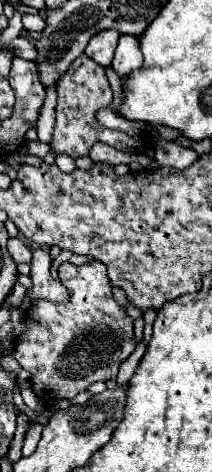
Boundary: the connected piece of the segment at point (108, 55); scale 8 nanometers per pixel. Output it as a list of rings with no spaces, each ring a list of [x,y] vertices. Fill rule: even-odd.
[[[102,30],[102,32],[98,32],[98,34],[94,34],[90,38],[84,54],[90,56],[96,64],[106,68],[112,62],[118,38],[120,38],[120,32],[116,32],[116,30]]]

